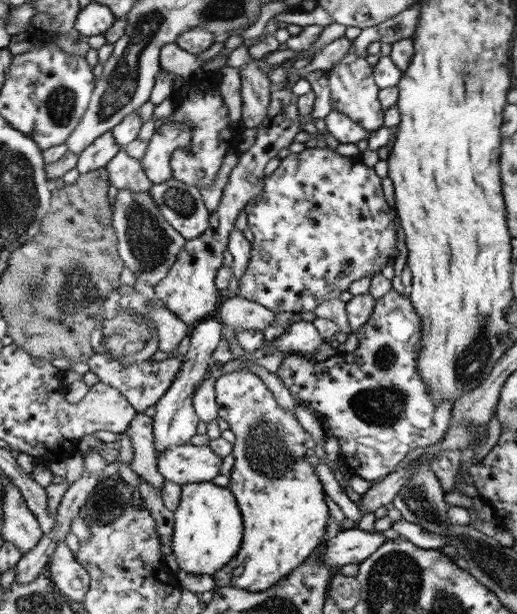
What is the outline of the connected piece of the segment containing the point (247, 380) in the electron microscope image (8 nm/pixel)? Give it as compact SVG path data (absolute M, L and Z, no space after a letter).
M245 370L220 375L216 380L216 396L219 416L236 436L233 450L235 461L228 486L235 492L243 511L245 535L243 547L236 557L222 570L216 571L212 578L217 588L239 587L254 592L266 591L306 562L322 543L332 519L326 505L328 493L315 470L315 459L306 456L304 441L309 438L308 434L302 429L294 413L278 407L274 393L258 375Z

